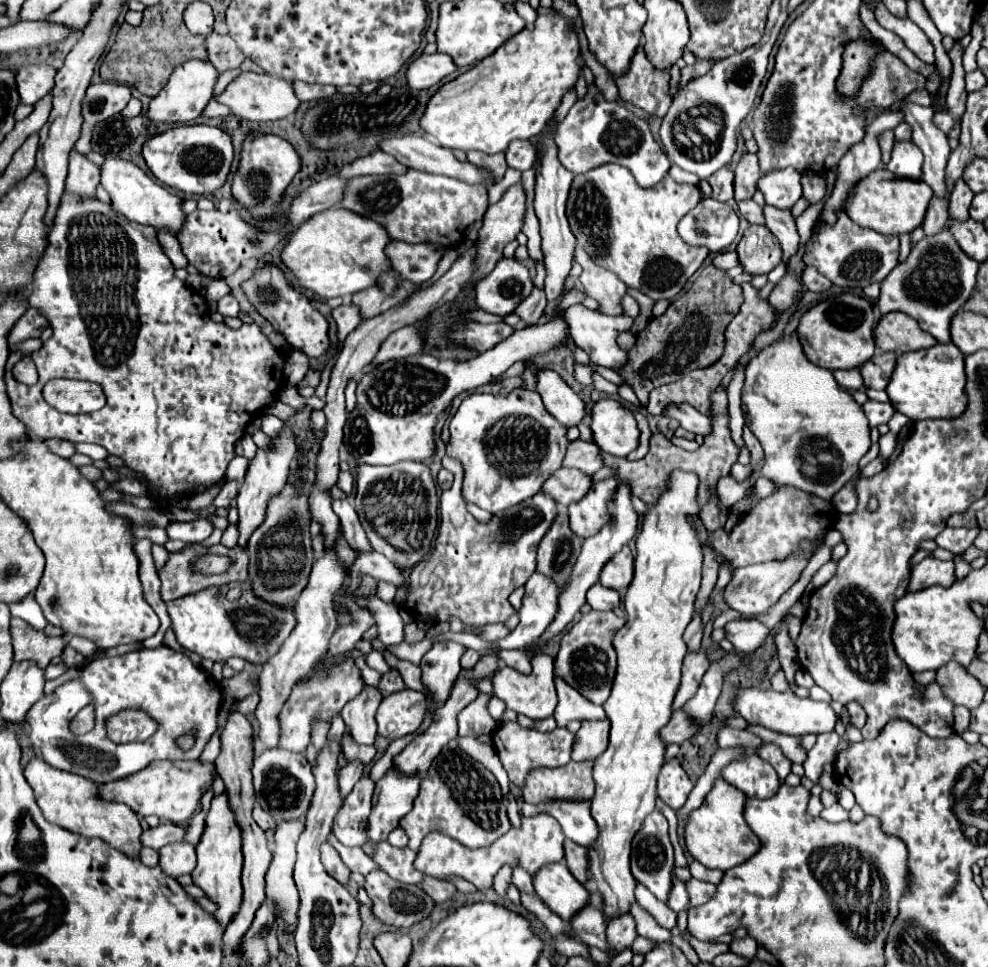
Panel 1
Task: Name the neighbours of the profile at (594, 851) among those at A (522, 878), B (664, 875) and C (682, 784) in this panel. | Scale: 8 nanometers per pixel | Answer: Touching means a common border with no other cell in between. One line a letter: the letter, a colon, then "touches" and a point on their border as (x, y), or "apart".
A: apart
B: touches (631, 847)
C: touches (657, 777)

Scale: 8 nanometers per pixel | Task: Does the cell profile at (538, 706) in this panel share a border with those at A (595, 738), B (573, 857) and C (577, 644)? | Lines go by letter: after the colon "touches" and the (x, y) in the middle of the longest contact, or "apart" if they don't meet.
A: apart
B: apart
C: touches (553, 669)

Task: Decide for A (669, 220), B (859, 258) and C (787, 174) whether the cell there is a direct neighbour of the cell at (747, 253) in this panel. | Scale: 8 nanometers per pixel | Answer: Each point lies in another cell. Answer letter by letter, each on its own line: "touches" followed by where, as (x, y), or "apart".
A: apart
B: apart
C: apart

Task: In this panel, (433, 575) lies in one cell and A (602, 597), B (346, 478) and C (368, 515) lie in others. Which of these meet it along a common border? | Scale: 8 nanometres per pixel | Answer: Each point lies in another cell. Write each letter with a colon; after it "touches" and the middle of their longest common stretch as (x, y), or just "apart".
A: apart
B: apart
C: touches (435, 535)

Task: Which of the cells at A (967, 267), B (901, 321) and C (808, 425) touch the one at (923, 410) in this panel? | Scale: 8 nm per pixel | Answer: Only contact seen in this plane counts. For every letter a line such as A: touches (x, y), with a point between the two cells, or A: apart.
A: touches (943, 343)
B: touches (917, 349)
C: apart

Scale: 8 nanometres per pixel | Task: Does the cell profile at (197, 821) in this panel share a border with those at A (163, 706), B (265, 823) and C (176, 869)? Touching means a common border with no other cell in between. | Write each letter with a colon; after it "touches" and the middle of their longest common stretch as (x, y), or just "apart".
A: apart
B: apart
C: touches (190, 843)

